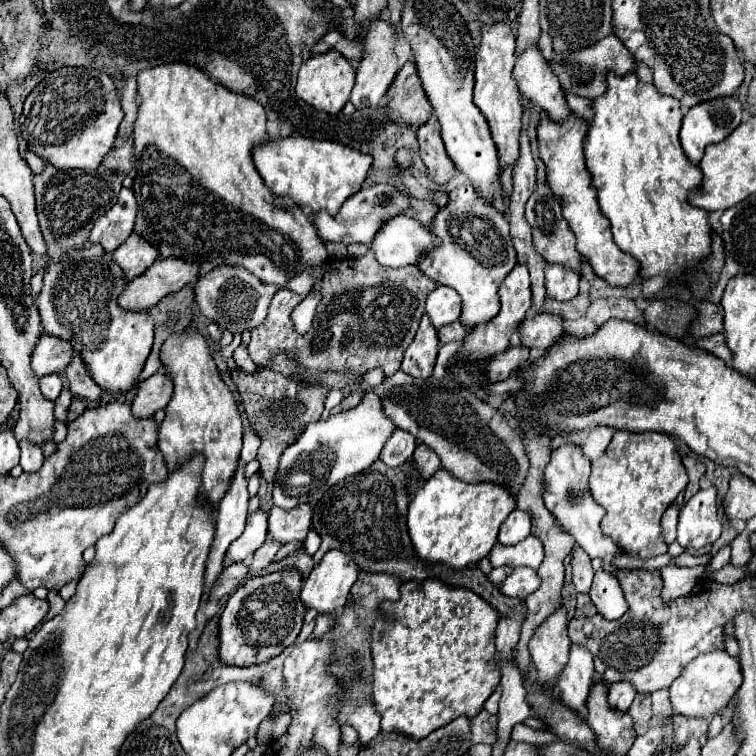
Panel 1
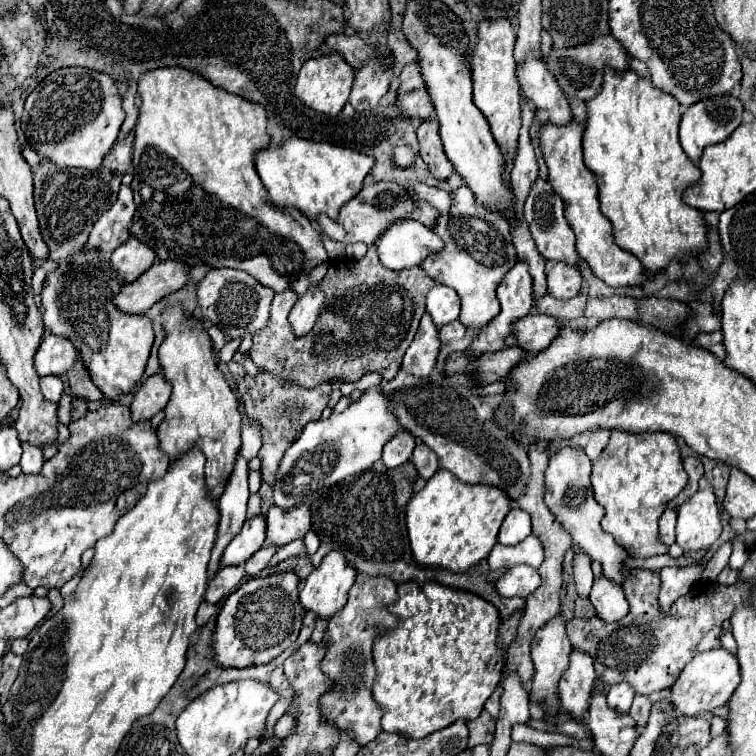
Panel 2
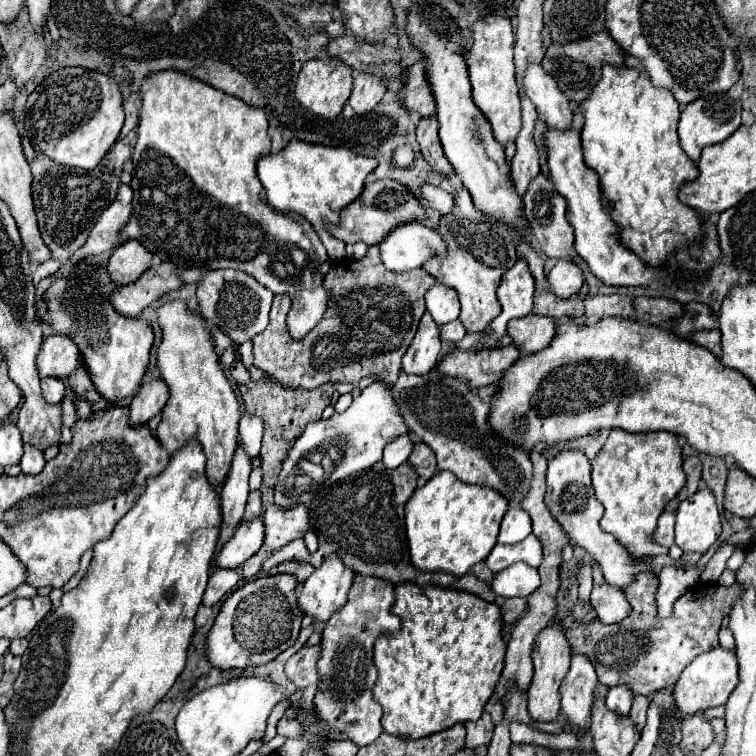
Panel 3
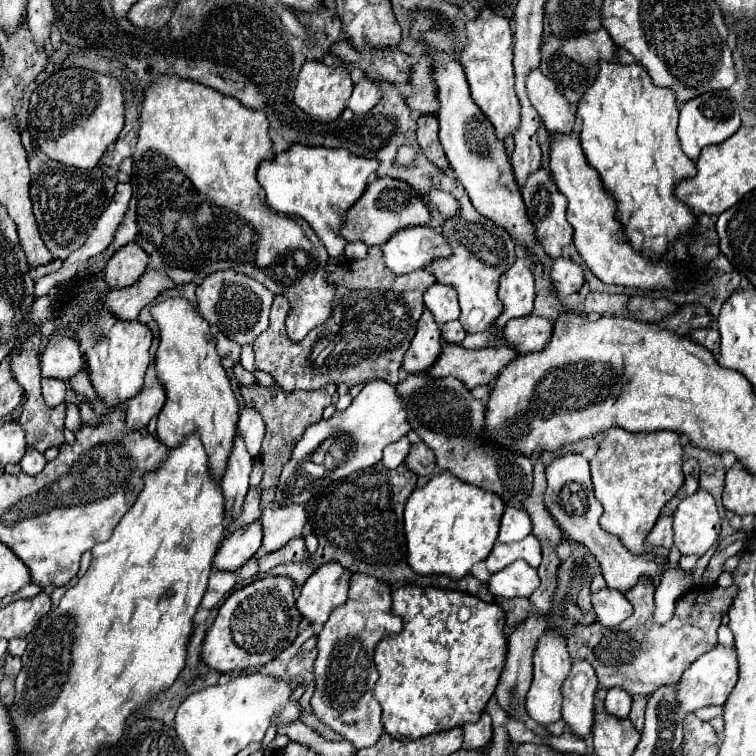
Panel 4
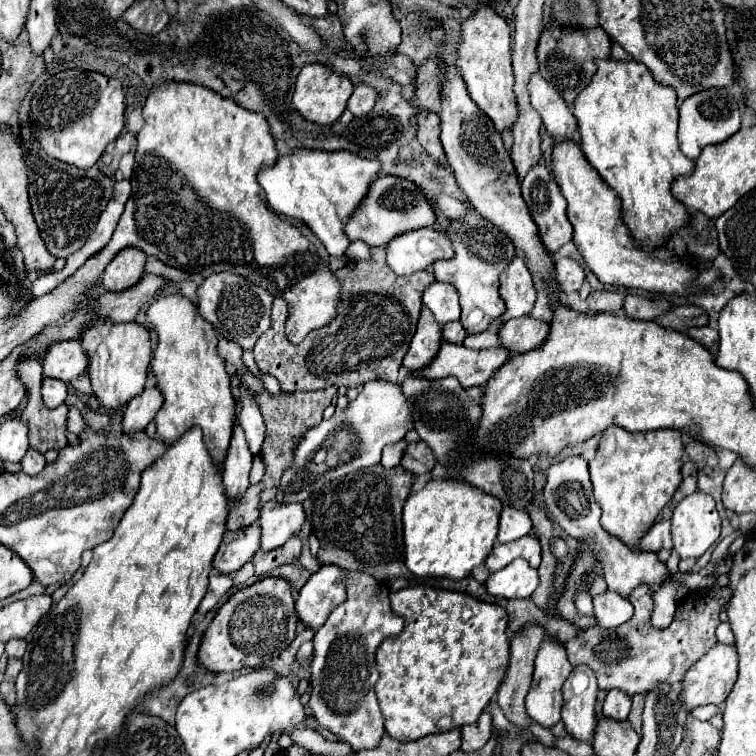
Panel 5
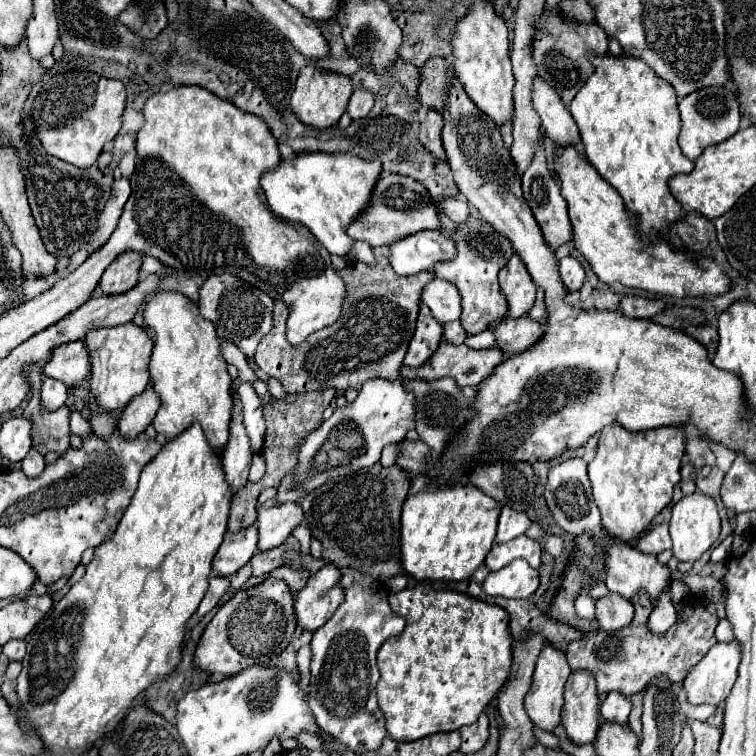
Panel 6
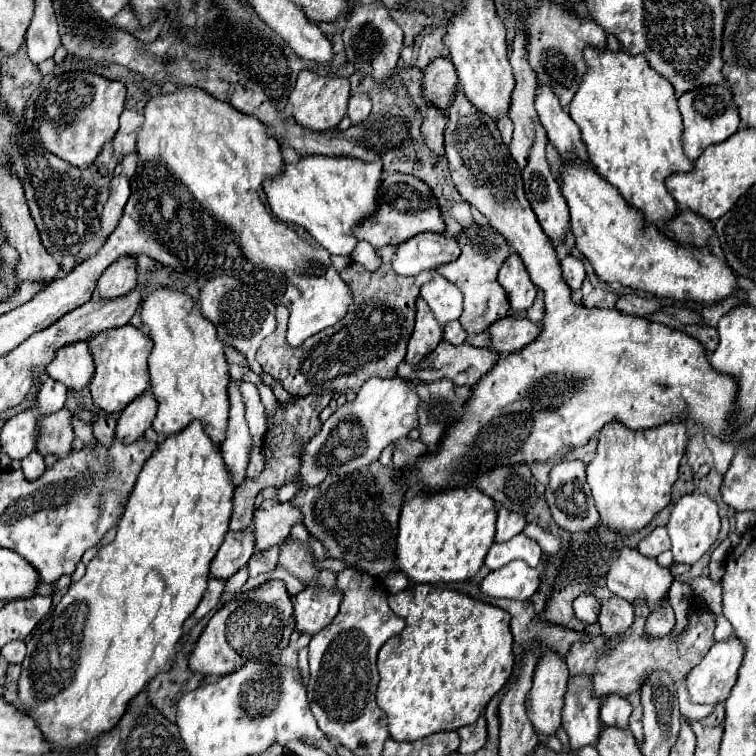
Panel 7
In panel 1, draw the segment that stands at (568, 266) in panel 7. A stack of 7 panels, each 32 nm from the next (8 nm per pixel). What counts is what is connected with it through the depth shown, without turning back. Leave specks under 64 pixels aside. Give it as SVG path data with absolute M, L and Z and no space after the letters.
M548 266L546 268L546 292L550 298L566 302L572 300L578 294L578 282L580 282L580 274L576 272L568 272L562 266Z

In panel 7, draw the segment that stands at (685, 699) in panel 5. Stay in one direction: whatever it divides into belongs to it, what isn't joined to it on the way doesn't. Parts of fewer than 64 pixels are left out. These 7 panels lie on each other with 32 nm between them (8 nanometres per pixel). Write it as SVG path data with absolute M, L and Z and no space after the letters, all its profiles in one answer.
M738 638L716 642L686 676L686 690L696 704L718 704L730 696L744 648Z

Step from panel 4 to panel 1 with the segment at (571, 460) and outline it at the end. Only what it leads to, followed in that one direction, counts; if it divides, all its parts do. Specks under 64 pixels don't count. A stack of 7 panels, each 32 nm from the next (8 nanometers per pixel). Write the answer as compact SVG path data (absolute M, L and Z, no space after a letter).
M572 442L558 446L556 450L552 450L550 464L544 468L544 492L542 492L544 504L554 514L554 518L560 522L560 526L568 534L574 536L576 544L580 548L584 548L590 558L604 560L604 568L614 574L610 562L622 550L600 530L600 520L604 516L604 508L600 504L596 504L594 498L590 496L588 476L590 476L590 460L584 456L582 448Z

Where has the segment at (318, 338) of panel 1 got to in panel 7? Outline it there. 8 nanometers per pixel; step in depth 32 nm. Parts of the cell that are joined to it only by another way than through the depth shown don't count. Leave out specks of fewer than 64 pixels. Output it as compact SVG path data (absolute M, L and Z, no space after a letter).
M384 246L376 250L382 258L378 270L368 272L362 264L348 264L340 278L348 284L352 292L352 308L346 316L332 328L326 328L310 336L300 348L292 348L286 342L286 322L288 308L284 304L276 306L276 332L264 340L256 352L256 360L266 374L280 380L284 390L292 396L306 396L332 390L336 394L346 394L348 390L358 392L368 378L396 378L396 364L404 360L406 346L412 336L416 300L422 284L426 284L434 274L420 272L418 276L400 276L392 270L394 248Z

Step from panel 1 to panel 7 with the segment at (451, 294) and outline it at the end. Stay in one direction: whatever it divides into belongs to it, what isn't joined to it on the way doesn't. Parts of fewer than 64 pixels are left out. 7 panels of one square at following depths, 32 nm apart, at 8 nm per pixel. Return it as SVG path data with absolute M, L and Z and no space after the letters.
M434 276L422 286L420 296L426 300L434 318L444 326L450 320L458 320L462 314L462 294L460 290L442 276Z

